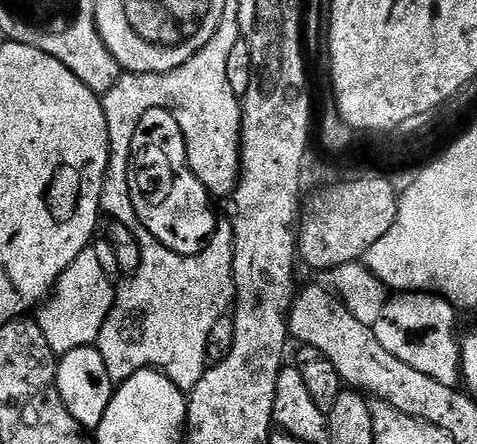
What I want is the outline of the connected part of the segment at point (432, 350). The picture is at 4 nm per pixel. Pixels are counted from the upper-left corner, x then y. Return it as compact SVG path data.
M423 292L400 293L386 301L372 330L395 358L402 359L407 366L422 371L443 386L457 388L461 382L461 353L459 338L455 336L455 315L456 308L441 296Z

